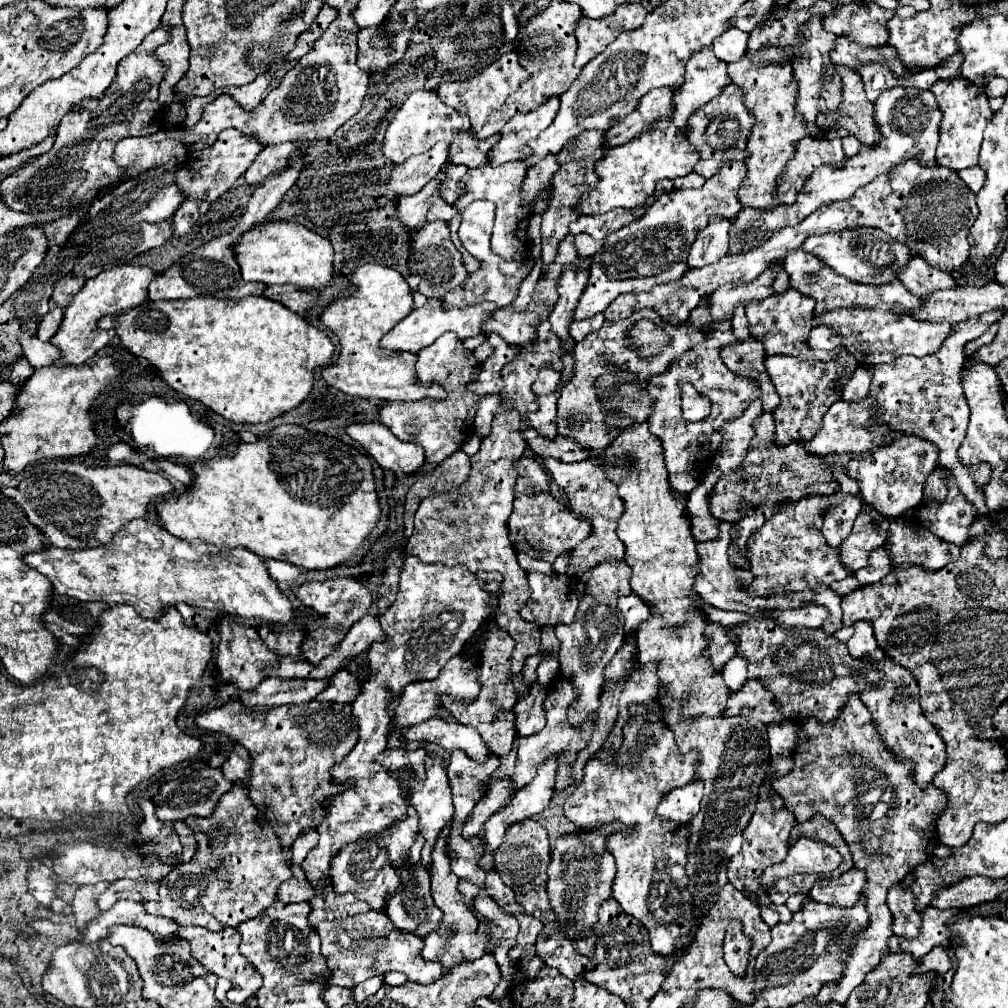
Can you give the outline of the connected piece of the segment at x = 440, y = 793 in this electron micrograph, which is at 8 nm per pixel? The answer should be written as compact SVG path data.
M428 755L426 757L426 779L412 779L412 805L420 815L420 833L426 839L422 849L422 861L430 865L432 849L438 839L438 833L450 823L454 805L452 793L448 787L448 777L444 769L444 761Z

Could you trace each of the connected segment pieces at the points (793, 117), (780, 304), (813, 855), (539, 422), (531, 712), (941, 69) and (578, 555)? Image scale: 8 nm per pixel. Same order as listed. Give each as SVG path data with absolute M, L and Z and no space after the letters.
M766 47L766 53L758 57L758 61L740 59L738 63L728 65L728 75L742 89L744 103L756 117L754 133L750 137L750 157L746 159L748 173L742 189L738 191L738 199L744 207L770 209L774 207L774 185L778 173L786 167L786 161L794 155L794 141L808 135L804 117L796 111L798 97L798 81L794 79L790 55L778 51L776 47Z
M788 289L786 293L774 293L762 301L752 301L746 305L748 329L750 335L764 343L766 355L790 355L790 357L818 357L828 359L834 353L822 353L806 347L806 333L812 329L812 315L814 315L814 301L810 297L802 297L796 289Z
M804 837L790 845L788 855L782 863L772 865L770 869L766 869L766 873L762 873L762 883L772 885L772 881L776 879L792 877L798 873L828 877L834 869L838 869L840 861L842 857L834 847Z
M558 391L546 397L538 397L540 409L536 413L526 413L524 419L530 427L546 433L546 437L556 435L556 401L558 401Z
M536 683L534 687L528 689L528 693L522 695L522 701L514 705L514 717L516 717L516 731L518 737L528 737L538 733L544 727L544 697L546 697L546 687Z
M954 53L954 55L946 57L946 59L936 67L936 73L938 73L938 77L960 75L960 65L962 65L962 55L960 55L960 53Z
M534 457L534 459L540 461L540 465L550 473L554 483L568 495L570 509L574 513L586 517L592 525L590 537L586 537L582 541L582 545L578 545L578 549L574 549L572 567L570 567L568 575L584 573L586 569L598 565L598 561L604 561L606 557L624 559L622 541L618 541L618 537L616 537L616 523L618 523L618 517L622 515L622 499L618 497L618 487L612 481L606 481L602 467L594 465L592 461L578 461L578 463L566 465L566 463L548 459L548 457Z

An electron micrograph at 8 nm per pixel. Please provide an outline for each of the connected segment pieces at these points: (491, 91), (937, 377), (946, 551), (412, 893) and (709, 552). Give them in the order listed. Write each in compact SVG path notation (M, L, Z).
M514 51L504 53L502 57L498 57L490 67L486 67L482 73L478 73L476 77L468 79L468 81L442 81L440 87L436 89L436 95L450 107L454 107L458 113L464 113L470 117L472 123L472 131L480 131L482 125L486 123L486 117L500 109L506 101L506 97L514 91L518 91L520 83L526 81L530 75L518 65L518 55Z
M994 309L990 313L982 313L978 317L952 325L950 337L940 345L936 353L930 353L920 359L904 355L904 357L894 359L892 363L874 367L874 379L872 379L870 393L868 393L870 397L876 397L882 409L886 409L882 419L894 431L902 435L916 435L938 447L940 451L938 465L950 469L958 481L958 487L966 495L966 499L972 505L978 505L978 519L986 517L986 503L982 501L982 489L974 483L968 469L962 469L962 465L958 465L958 457L956 457L956 451L966 437L966 425L968 425L968 415L970 415L966 397L960 385L960 371L966 361L966 353L964 353L966 343L978 339L1004 313L1006 309Z
M886 517L886 519L888 519L888 523L890 523L890 527L888 527L888 539L886 539L884 546L890 551L892 569L908 569L908 567L914 567L914 565L916 565L916 567L922 567L922 569L926 569L926 571L938 571L938 569L946 567L950 561L954 561L954 559L960 557L960 547L958 547L958 545L946 543L946 541L938 539L938 537L936 537L934 533L930 533L926 527L914 527L912 523L906 523L906 521L898 519L898 517Z
M398 861L396 871L400 875L400 885L398 885L394 895L386 897L384 913L402 931L408 931L408 933L414 933L414 935L420 935L420 937L436 931L440 917L442 917L442 911L434 905L432 895L430 895L430 869L424 867L422 863L412 865L408 861Z
M720 523L722 527L722 537L718 537L718 541L712 541L712 543L702 543L702 545L696 545L698 549L698 557L700 557L700 575L698 575L698 581L694 581L694 591L704 599L704 603L716 607L716 609L724 609L724 611L742 611L742 613L756 613L756 611L770 611L770 609L778 609L778 611L786 611L786 609L798 609L802 605L808 605L808 603L816 603L816 605L824 605L830 615L828 619L822 623L822 629L824 633L828 635L834 635L838 629L842 629L842 609L840 609L840 595L834 593L830 587L826 585L820 585L820 587L814 587L814 589L804 589L800 593L768 593L766 597L758 597L758 595L738 595L742 593L752 581L754 581L754 575L748 573L748 571L740 571L740 569L734 569L728 561L728 545L730 545L730 529L732 529L732 523Z

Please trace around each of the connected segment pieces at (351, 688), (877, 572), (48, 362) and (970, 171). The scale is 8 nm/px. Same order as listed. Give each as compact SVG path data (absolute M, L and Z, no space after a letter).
M342 669L330 677L328 687L318 693L314 699L316 701L338 701L338 703L354 703L354 699L360 693L360 685L356 677L352 677L350 671Z
M882 547L870 555L870 565L866 569L856 571L854 575L860 581L860 585L870 585L870 583L876 583L882 577L886 577L890 571L892 571L890 569L890 557L886 557L886 549Z
M20 333L18 343L22 345L22 353L34 369L54 367L54 361L58 359L58 349L54 349L54 345L50 345L48 341L40 341L36 335L28 333Z
M968 167L968 169L960 170L958 175L966 181L966 185L968 185L975 194L978 193L980 187L984 185L984 177L986 177L986 173L984 173L982 167Z

